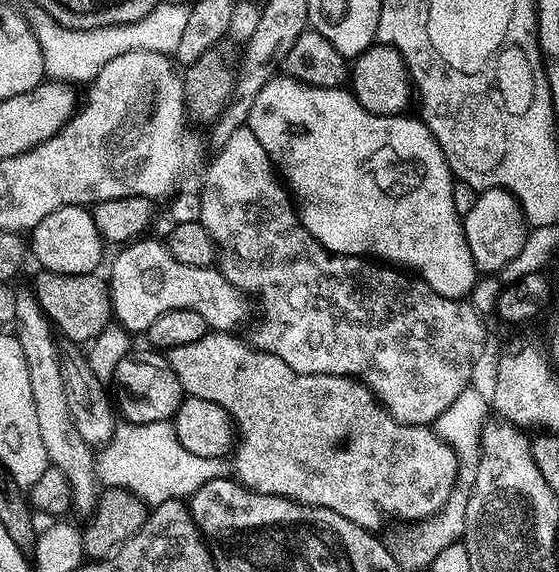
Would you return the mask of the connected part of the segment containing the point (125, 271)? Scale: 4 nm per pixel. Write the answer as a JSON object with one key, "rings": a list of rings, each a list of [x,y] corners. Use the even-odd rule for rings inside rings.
{"rings":[[[138,238],[122,247],[107,275],[116,323],[130,334],[148,333],[151,322],[167,310],[195,310],[215,332],[233,332],[249,316],[250,297],[216,267],[187,266],[171,254],[168,243]]]}

